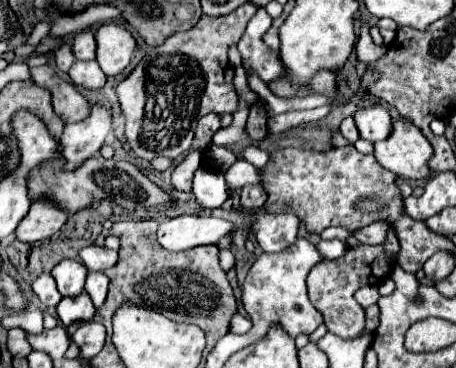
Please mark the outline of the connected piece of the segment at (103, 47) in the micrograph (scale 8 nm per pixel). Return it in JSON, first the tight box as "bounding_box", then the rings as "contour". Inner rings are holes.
{"bounding_box":[96,24,134,76],"contour":[[[102,24],[96,30],[96,62],[108,76],[122,72],[130,64],[134,48],[132,34],[118,24]]]}

